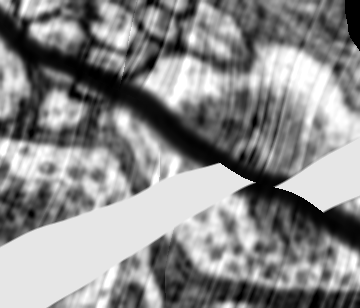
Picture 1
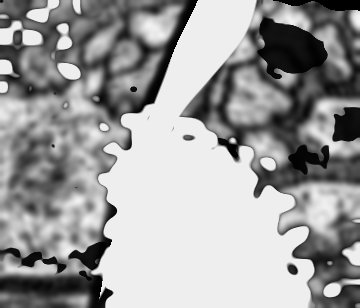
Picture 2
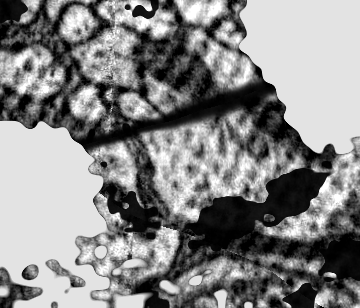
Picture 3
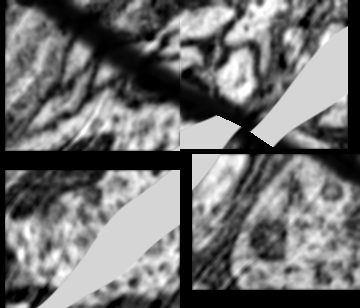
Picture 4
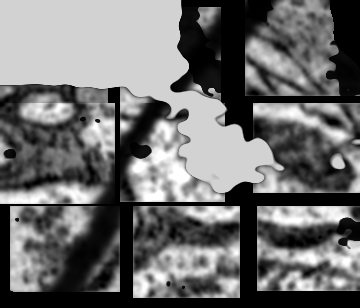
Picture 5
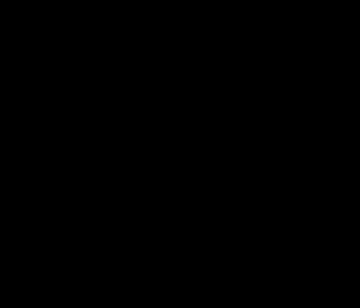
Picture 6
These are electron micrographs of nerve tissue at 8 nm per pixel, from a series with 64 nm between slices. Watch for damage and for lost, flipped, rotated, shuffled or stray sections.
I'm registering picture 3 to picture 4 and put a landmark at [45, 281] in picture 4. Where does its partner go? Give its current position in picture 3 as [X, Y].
[317, 223]

